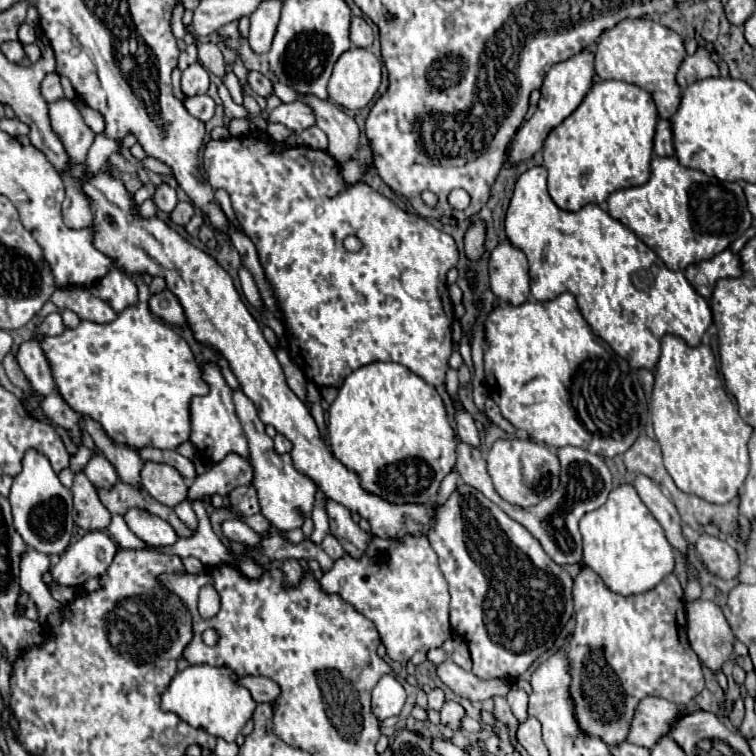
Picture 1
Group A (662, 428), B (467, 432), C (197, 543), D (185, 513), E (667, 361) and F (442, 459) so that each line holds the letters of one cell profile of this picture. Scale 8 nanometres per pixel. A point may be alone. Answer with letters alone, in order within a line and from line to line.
A E
B
C
D
F

